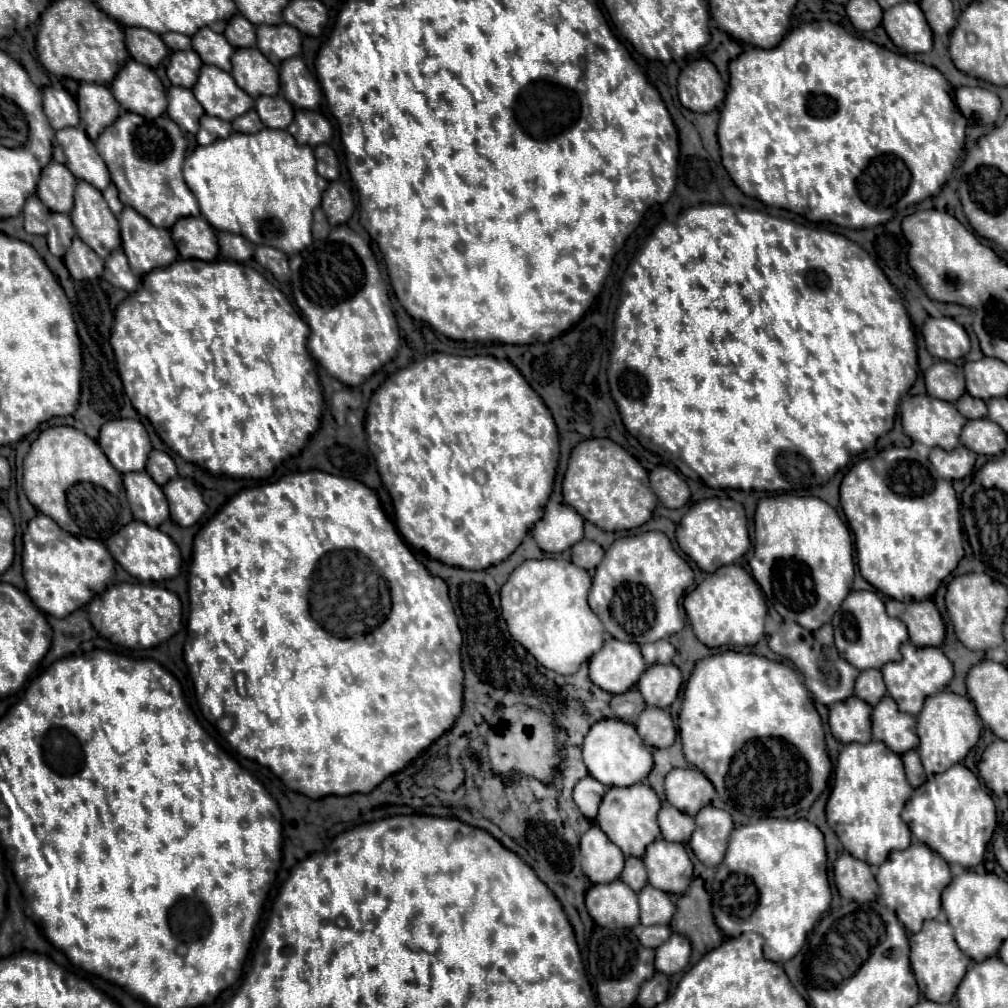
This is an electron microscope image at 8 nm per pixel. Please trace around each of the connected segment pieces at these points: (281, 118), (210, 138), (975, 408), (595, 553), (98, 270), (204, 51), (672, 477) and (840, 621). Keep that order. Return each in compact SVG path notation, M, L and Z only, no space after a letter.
M283 95L275 97L259 97L255 101L255 111L259 113L261 121L269 129L287 129L293 121L293 107L285 101Z
M203 115L201 117L201 129L197 133L197 141L199 145L209 145L217 139L225 139L231 135L231 123L211 117L211 115Z
M965 393L957 403L955 403L957 411L961 411L961 415L965 415L967 419L983 419L987 415L987 405L981 399L971 397L969 393Z
M583 539L583 541L579 541L577 545L571 547L571 559L573 559L573 563L579 565L581 569L589 571L589 573L593 573L595 567L601 563L603 553L605 551L603 551L601 545L597 545L595 541L587 541L587 539Z
M79 237L73 239L73 243L71 243L69 251L65 253L63 261L65 261L71 277L77 279L77 281L97 279L105 271L103 261L97 257L97 253L89 245L85 245Z
M203 27L193 35L193 51L197 51L197 55L205 65L215 65L221 67L223 71L231 71L233 47L221 33Z
M657 465L649 473L649 481L651 481L653 493L659 497L659 501L665 507L677 509L677 507L683 507L689 501L687 483L679 477L677 471L669 469L667 465Z
M851 591L843 601L839 615L833 617L831 625L835 631L835 645L839 649L839 655L845 661L853 663L853 667L857 667L859 671L873 667L881 669L885 663L901 659L899 647L909 639L905 625L885 613L883 601L873 591Z

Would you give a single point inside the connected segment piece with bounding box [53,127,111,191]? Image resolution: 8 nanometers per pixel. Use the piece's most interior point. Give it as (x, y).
(73, 148)

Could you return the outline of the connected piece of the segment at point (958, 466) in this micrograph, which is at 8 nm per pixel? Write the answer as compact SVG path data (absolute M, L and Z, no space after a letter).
M959 445L953 451L945 451L945 449L935 447L929 453L929 461L933 463L935 471L943 479L949 479L949 481L967 477L975 467L975 459L977 459L977 455L963 445Z

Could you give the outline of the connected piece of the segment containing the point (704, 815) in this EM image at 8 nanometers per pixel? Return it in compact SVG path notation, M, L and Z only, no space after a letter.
M713 805L703 807L697 817L697 831L691 837L691 849L707 867L717 867L727 851L727 841L733 831L731 815Z

